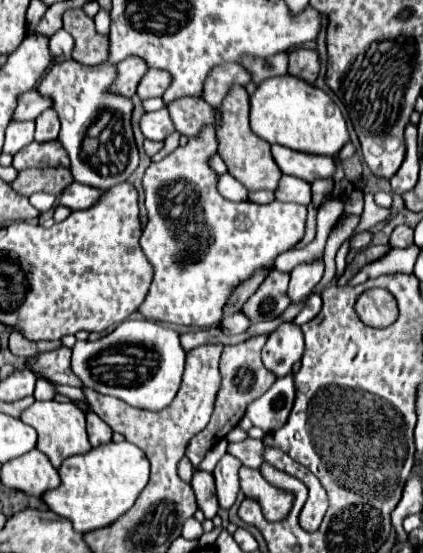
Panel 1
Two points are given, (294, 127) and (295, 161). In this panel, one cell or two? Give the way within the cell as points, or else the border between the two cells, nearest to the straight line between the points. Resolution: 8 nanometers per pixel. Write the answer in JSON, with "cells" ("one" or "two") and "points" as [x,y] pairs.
{"cells":"two","points":[[271,145],[279,144],[280,146],[286,146],[286,148],[291,148],[292,150],[297,150],[298,152],[305,152],[308,154],[332,157]]}

